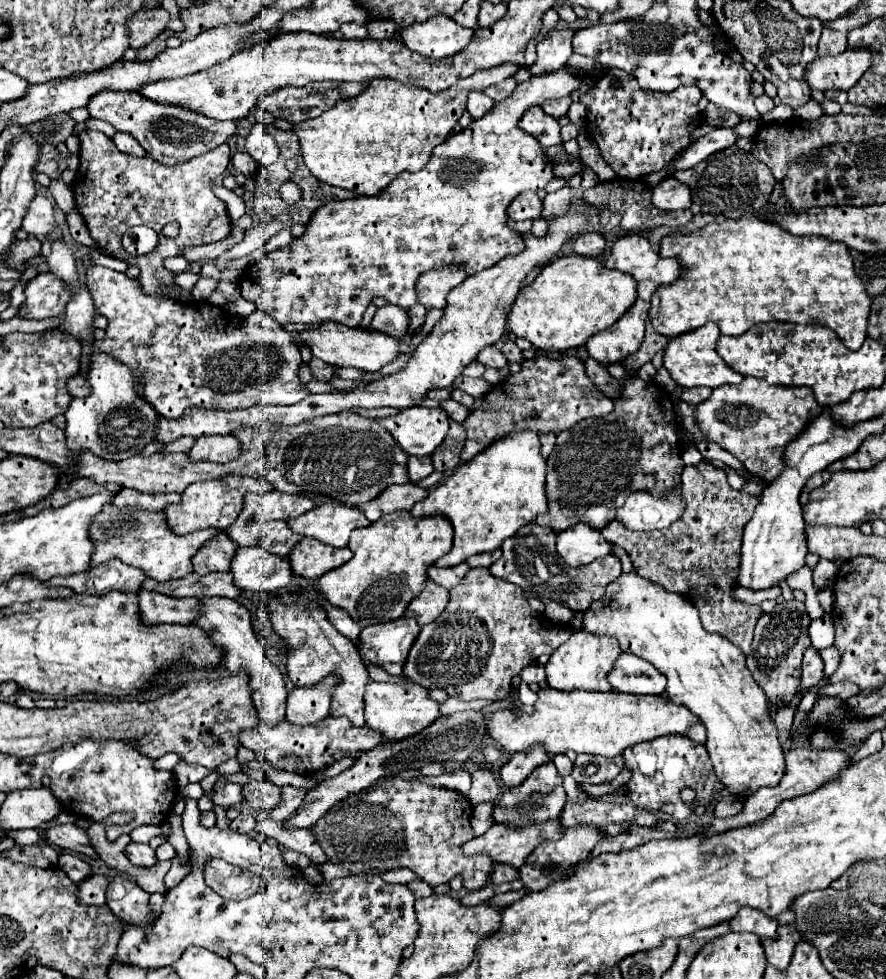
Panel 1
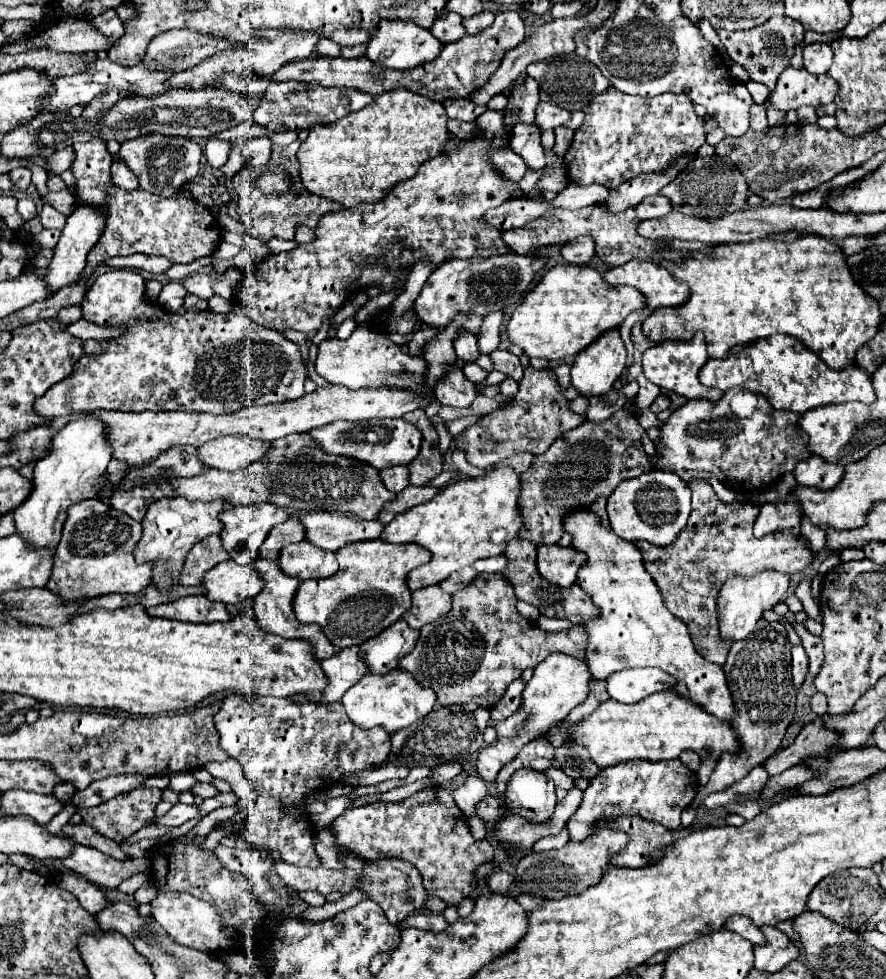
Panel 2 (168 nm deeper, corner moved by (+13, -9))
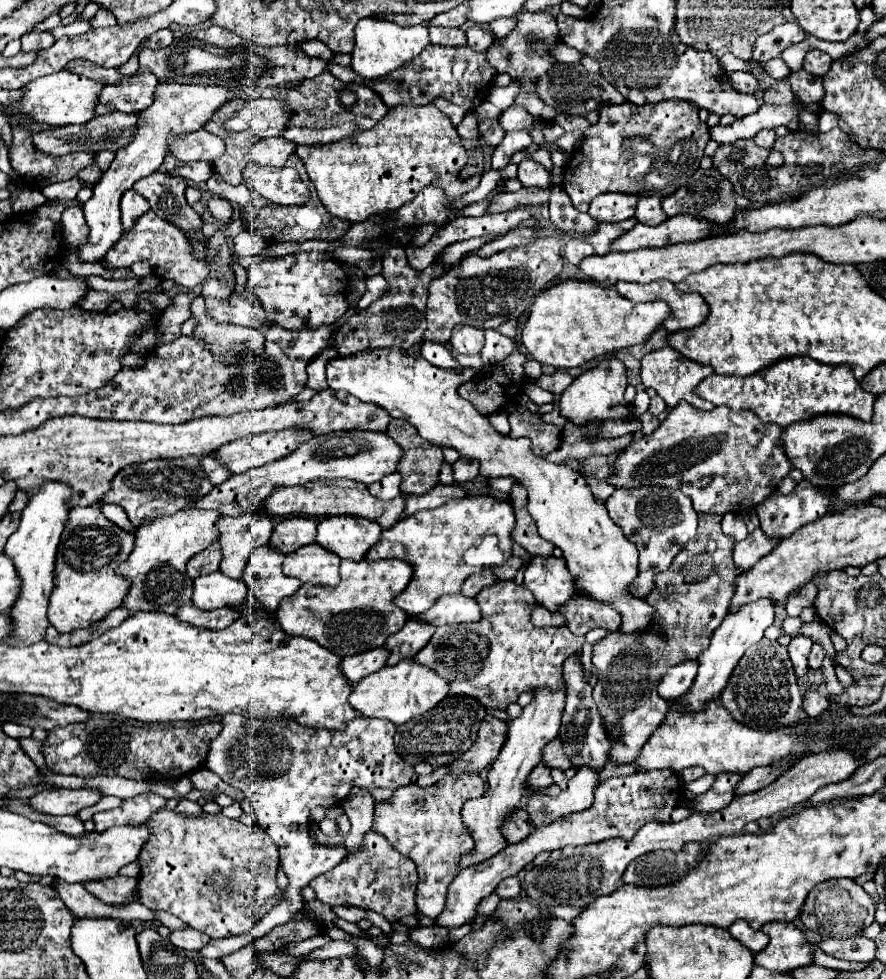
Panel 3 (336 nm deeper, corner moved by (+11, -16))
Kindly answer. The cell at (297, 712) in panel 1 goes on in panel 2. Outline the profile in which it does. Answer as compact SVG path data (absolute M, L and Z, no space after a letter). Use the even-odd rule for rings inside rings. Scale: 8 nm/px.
M358 647L340 649L338 653L334 653L334 657L322 661L322 669L328 677L328 687L324 689L322 699L324 703L340 701L344 691L348 691L356 681L360 681L368 673L366 663L358 657Z

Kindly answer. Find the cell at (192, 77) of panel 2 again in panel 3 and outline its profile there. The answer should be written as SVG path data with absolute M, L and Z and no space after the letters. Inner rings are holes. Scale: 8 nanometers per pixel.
M160 84L154 92L154 102L150 108L140 112L140 122L134 134L132 144L120 148L116 152L114 162L104 172L102 180L94 186L94 196L84 202L84 218L88 224L88 238L84 244L78 246L80 262L98 262L108 248L120 238L122 222L120 222L120 198L122 194L134 186L136 180L156 172L162 166L164 156L168 154L170 146L168 140L172 136L184 136L188 132L200 130L212 114L224 106L228 100L234 100L234 88L222 86L192 86L192 84Z

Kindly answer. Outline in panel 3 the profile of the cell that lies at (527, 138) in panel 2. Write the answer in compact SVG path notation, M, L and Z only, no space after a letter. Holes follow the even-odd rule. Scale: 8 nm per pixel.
M524 160L518 164L518 180L524 186L538 186L538 188L546 188L550 184L550 174L544 166L540 166L534 160Z

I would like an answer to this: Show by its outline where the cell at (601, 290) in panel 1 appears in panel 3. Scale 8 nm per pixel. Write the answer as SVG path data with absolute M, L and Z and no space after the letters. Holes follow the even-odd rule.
M568 278L536 296L522 328L522 344L540 364L550 364L558 370L574 368L592 358L644 342L668 316L670 308L664 302L638 304L620 296L614 288Z

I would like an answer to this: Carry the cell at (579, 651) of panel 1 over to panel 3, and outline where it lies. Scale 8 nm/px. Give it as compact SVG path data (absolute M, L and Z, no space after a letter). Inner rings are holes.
M542 688L540 692L534 692L534 700L526 708L522 708L520 718L508 722L508 736L506 736L504 748L500 750L494 764L488 768L486 794L482 798L466 802L462 808L464 824L476 842L474 852L462 856L460 860L462 868L476 864L476 862L484 862L492 858L494 854L498 854L502 848L506 848L506 840L500 834L500 822L506 814L510 814L512 810L520 806L526 778L536 768L536 764L540 764L542 748L558 736L558 730L562 724L564 700L566 700L566 688L560 688L560 692L548 692L548 688Z

